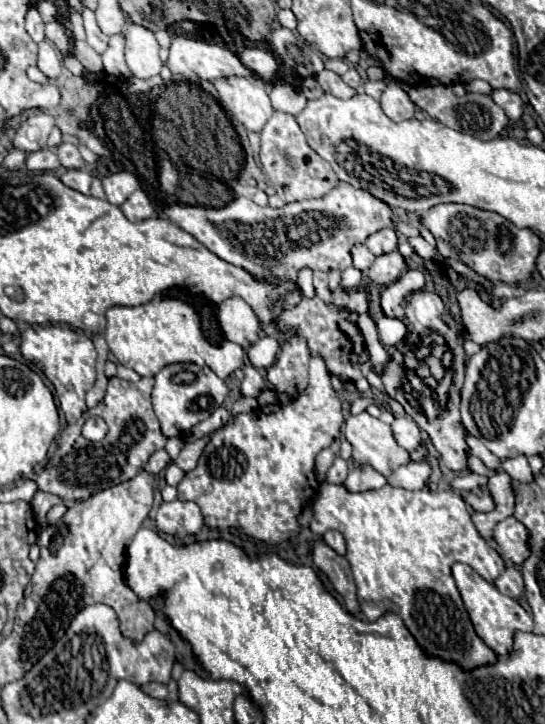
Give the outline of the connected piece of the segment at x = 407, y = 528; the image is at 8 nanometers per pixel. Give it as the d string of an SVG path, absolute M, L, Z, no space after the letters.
M322 483L312 507L314 507L314 519L310 523L312 533L322 535L328 529L336 529L346 539L348 545L346 559L352 565L352 575L358 589L358 603L366 621L376 621L388 611L392 611L404 621L406 629L412 633L412 637L428 657L450 661L464 671L496 663L496 653L476 635L472 627L472 621L460 599L450 569L454 563L464 563L470 565L474 571L480 571L480 577L484 577L488 583L494 583L506 565L498 551L492 549L478 535L460 493L452 489L434 493L430 493L428 489L408 491L392 485L384 485L382 489L376 491L350 493L342 485Z

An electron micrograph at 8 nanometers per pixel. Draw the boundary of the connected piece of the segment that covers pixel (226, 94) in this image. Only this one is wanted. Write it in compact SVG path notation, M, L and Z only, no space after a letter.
M230 77L216 79L214 87L220 95L220 105L228 113L228 117L238 119L248 131L260 133L274 113L264 83Z

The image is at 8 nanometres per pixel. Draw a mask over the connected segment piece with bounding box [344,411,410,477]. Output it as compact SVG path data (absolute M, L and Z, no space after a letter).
M366 411L344 421L344 435L352 445L352 459L360 465L372 465L384 477L410 461L410 453L392 437L390 425Z

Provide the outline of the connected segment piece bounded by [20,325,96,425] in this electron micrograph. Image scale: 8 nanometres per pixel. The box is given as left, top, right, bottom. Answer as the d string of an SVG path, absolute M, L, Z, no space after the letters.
M36 325L28 327L26 331L22 331L20 335L20 351L26 359L30 359L32 363L40 365L40 369L44 371L44 375L50 379L50 373L54 373L52 377L52 385L58 391L58 399L60 399L60 407L66 415L68 425L76 423L84 411L88 411L84 395L86 391L94 385L94 363L96 363L96 351L94 345L90 341L90 337L86 337L84 333L76 333L70 327L60 327L60 325Z

